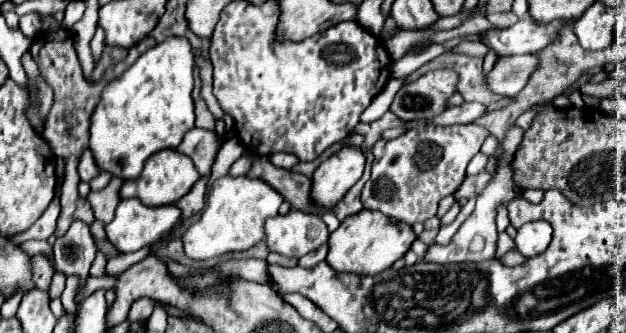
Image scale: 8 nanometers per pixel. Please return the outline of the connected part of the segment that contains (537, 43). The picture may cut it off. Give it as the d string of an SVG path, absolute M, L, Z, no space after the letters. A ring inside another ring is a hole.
M527 19L517 21L507 29L489 29L481 35L483 43L491 47L497 55L521 55L521 53L537 53L543 45L549 45L555 39L555 33L563 27L561 21L553 21L549 25L537 25Z

